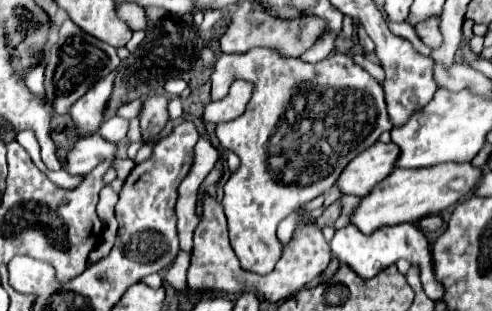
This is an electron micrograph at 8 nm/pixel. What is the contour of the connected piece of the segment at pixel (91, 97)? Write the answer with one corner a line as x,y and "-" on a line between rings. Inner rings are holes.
116,70
112,74
108,74
108,76
104,76
104,80
96,82
96,86
92,86
92,90
88,90
88,94
84,94
84,98
80,98
78,102
72,104
70,114
72,114
80,134
98,132
106,100
108,100
108,96
112,92
114,76
116,76

